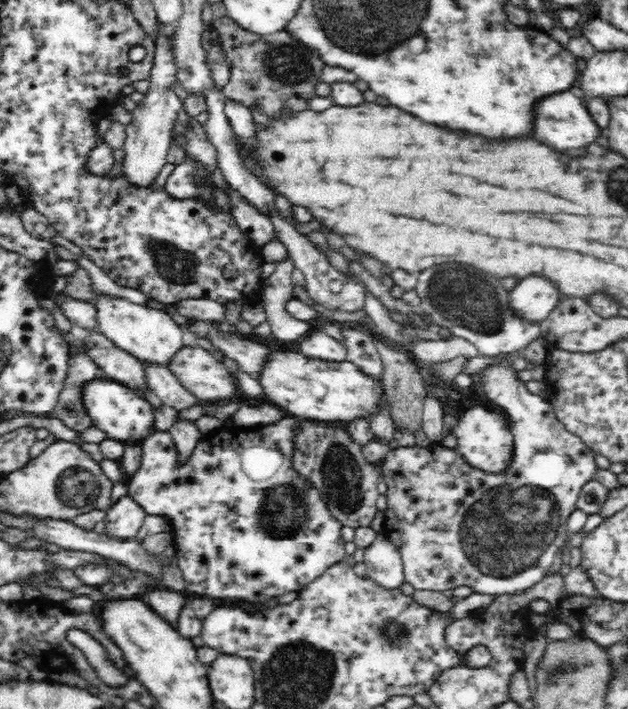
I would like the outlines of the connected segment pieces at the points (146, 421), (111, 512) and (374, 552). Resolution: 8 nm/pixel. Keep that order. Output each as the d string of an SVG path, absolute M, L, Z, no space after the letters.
M99 373L96 377L82 381L79 394L80 401L86 409L86 413L93 419L94 425L108 432L110 438L123 442L126 440L143 442L150 432L154 432L152 406L140 395L136 387L130 387L122 381Z
M124 494L116 498L107 509L105 514L105 524L107 533L119 538L136 536L140 526L144 522L146 511L142 505L130 494Z
M382 532L364 549L368 576L384 588L398 588L405 578L398 548Z

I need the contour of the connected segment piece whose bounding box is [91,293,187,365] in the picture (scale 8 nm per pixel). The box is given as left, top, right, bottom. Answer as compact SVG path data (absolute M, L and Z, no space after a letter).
M98 293L91 301L95 306L97 331L141 361L150 359L165 365L169 356L187 340L184 328L164 310L152 309L144 303L130 301L128 297L112 295L112 293Z

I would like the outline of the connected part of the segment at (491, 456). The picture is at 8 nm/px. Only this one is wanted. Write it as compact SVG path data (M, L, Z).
M490 404L486 407L481 405L466 408L456 417L458 422L454 426L454 433L457 437L457 448L465 460L487 472L500 472L502 468L506 468L514 448L512 432L503 412L495 412L494 405Z

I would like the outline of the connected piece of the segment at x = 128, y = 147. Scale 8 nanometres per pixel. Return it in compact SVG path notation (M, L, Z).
M157 19L157 27L155 28L154 39L154 56L152 56L152 65L148 76L148 90L143 93L141 103L131 112L132 121L129 125L125 126L126 142L124 144L124 163L122 172L126 175L130 175L130 179L136 183L136 185L149 185L154 183L155 176L162 170L162 167L167 163L167 154L169 152L169 146L171 144L171 138L174 133L175 125L178 122L178 116L182 114L182 98L180 94L176 92L176 84L178 82L178 70L180 70L179 60L177 60L177 48L174 45L174 32L176 28L176 22L174 24L170 21L162 21Z

